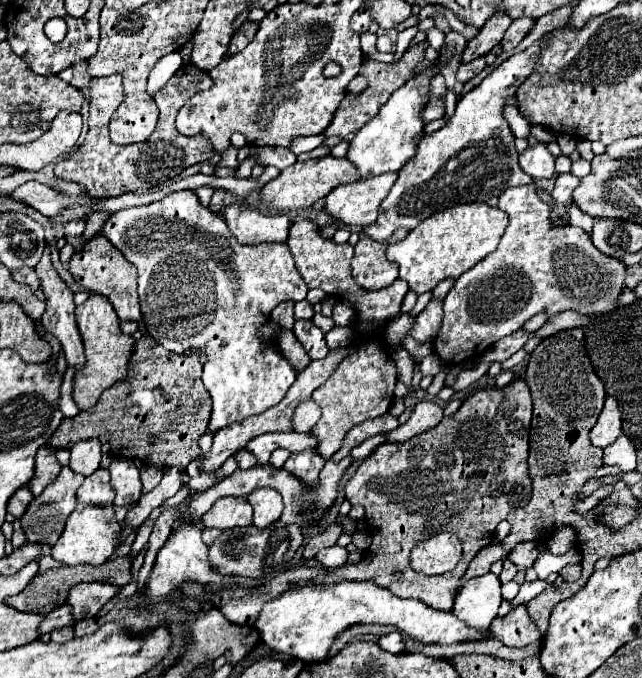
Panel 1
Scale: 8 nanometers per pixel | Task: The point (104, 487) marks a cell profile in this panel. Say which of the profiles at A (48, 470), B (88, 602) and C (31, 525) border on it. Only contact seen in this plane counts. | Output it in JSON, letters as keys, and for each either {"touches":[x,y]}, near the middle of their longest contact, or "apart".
{"A":"apart","B":"apart","C":{"touches":[77,488]}}

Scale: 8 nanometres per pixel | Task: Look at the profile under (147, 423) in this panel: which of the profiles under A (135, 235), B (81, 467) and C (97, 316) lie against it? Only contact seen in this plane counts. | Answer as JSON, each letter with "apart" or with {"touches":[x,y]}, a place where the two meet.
{"A":{"touches":[201,378]},"B":{"touches":[85,440]},"C":{"touches":[108,387]}}

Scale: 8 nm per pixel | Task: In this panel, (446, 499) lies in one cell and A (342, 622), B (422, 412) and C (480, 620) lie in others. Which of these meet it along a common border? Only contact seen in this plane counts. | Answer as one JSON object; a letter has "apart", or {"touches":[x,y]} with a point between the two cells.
{"A":{"touches":[372,582]},"B":{"touches":[416,434]},"C":{"touches":[454,598]}}

